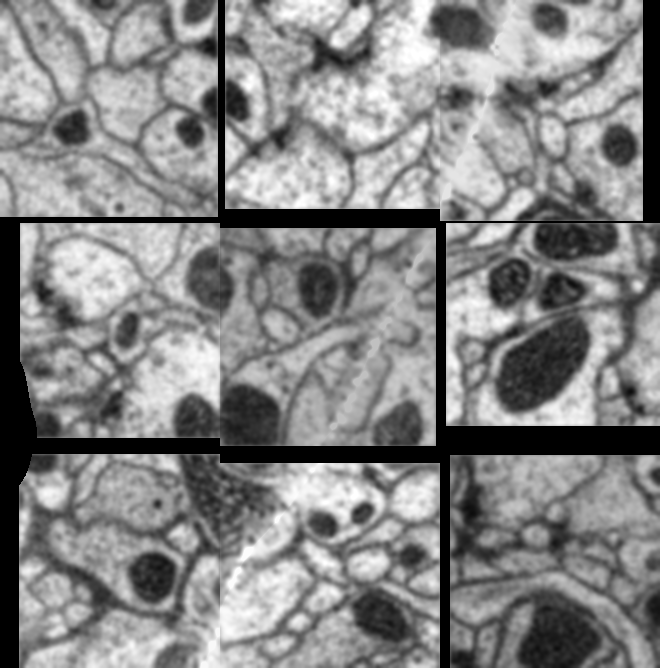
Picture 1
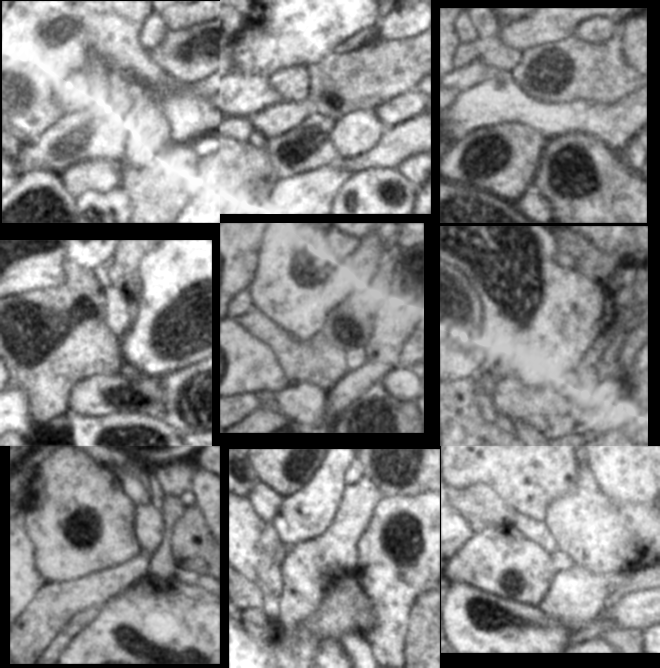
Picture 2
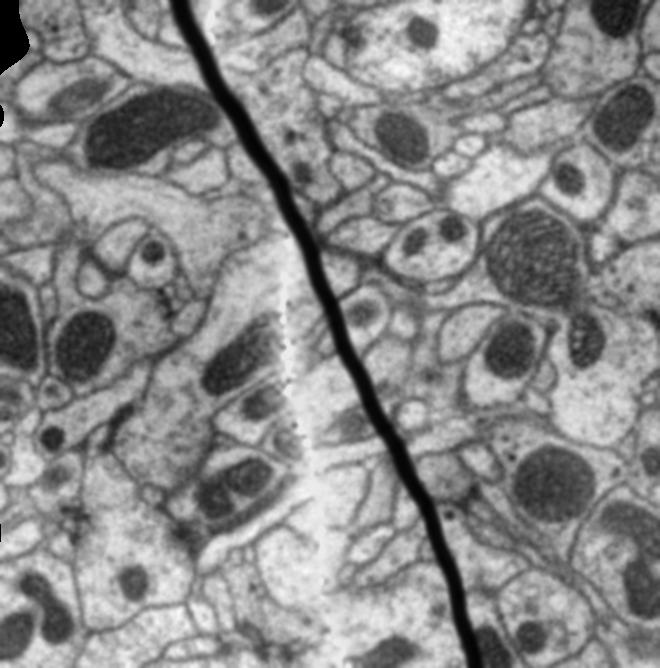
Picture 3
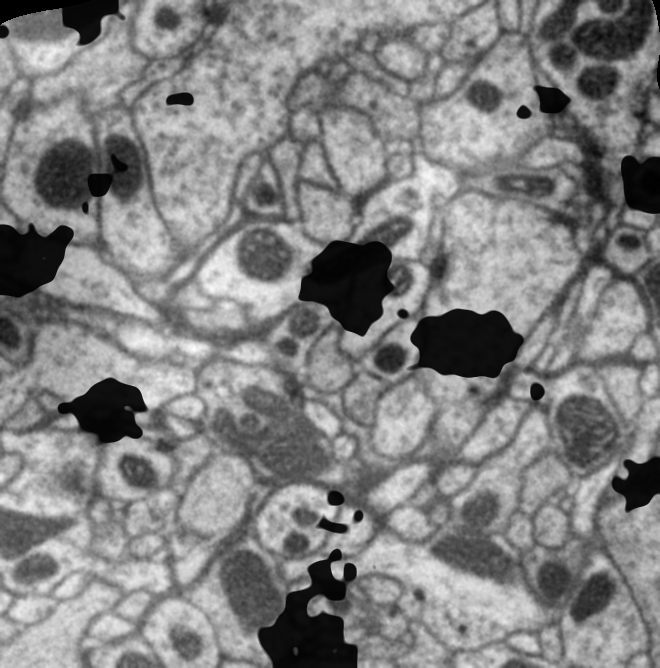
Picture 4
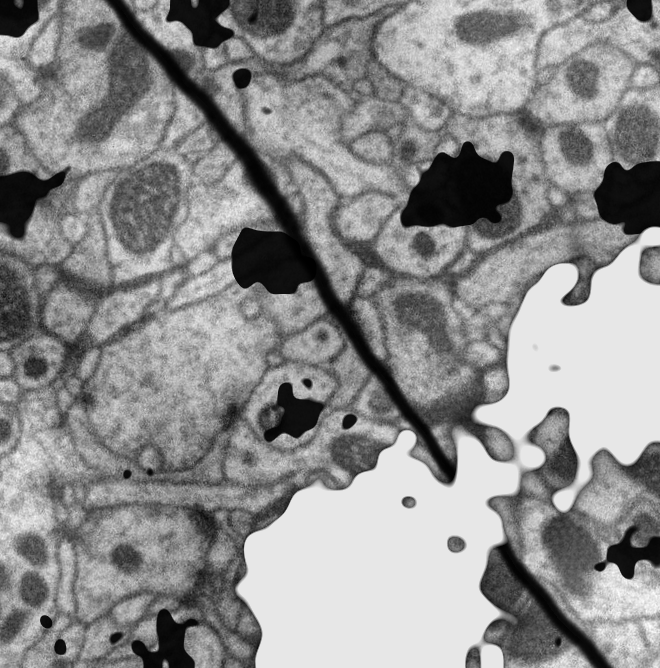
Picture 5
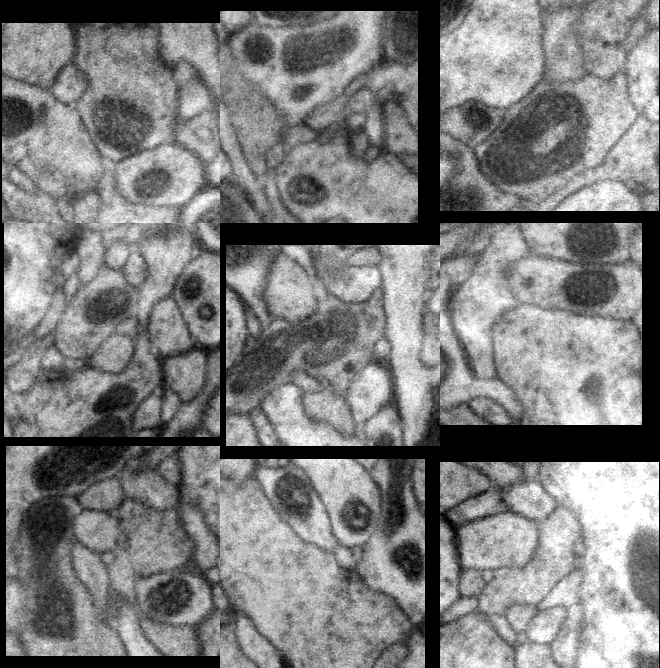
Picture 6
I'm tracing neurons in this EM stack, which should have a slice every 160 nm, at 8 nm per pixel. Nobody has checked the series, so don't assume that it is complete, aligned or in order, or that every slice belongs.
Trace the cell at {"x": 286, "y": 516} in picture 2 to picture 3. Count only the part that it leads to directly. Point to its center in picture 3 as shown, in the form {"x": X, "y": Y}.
{"x": 369, "y": 544}

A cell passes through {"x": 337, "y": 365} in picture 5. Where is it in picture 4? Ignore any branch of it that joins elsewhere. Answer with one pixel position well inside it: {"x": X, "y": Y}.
{"x": 329, "y": 370}

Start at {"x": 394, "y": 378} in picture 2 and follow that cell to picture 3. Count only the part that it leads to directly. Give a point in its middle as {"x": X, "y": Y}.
{"x": 480, "y": 460}

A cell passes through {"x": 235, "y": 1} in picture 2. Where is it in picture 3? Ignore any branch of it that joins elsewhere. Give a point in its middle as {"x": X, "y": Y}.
{"x": 251, "y": 55}

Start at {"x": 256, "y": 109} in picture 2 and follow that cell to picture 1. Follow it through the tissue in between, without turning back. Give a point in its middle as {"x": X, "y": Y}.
{"x": 476, "y": 601}

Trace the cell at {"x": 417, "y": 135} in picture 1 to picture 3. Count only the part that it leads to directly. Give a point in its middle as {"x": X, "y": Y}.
{"x": 404, "y": 550}

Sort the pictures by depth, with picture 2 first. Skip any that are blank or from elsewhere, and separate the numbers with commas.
2, 1, 3, 6, 4, 5

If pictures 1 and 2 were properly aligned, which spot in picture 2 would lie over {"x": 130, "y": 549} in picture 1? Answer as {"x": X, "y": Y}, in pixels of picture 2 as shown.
{"x": 583, "y": 201}

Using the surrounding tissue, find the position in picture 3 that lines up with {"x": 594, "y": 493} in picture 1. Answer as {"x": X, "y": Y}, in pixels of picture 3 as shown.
{"x": 228, "y": 241}

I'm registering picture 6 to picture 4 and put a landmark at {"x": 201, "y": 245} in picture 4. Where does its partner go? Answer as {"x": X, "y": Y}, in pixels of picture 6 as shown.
{"x": 471, "y": 326}

